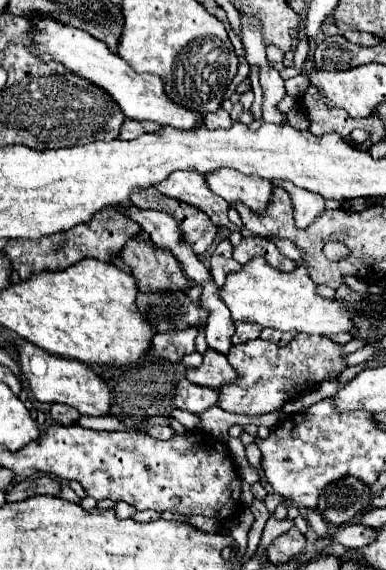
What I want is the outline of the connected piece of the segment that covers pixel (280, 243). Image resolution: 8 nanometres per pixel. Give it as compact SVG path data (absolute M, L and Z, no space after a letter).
M269 238L269 240L273 240L275 242L275 246L277 246L277 250L283 254L283 256L287 256L287 258L291 258L291 260L303 260L303 252L295 246L295 244L291 244L289 240L283 240L283 238Z

